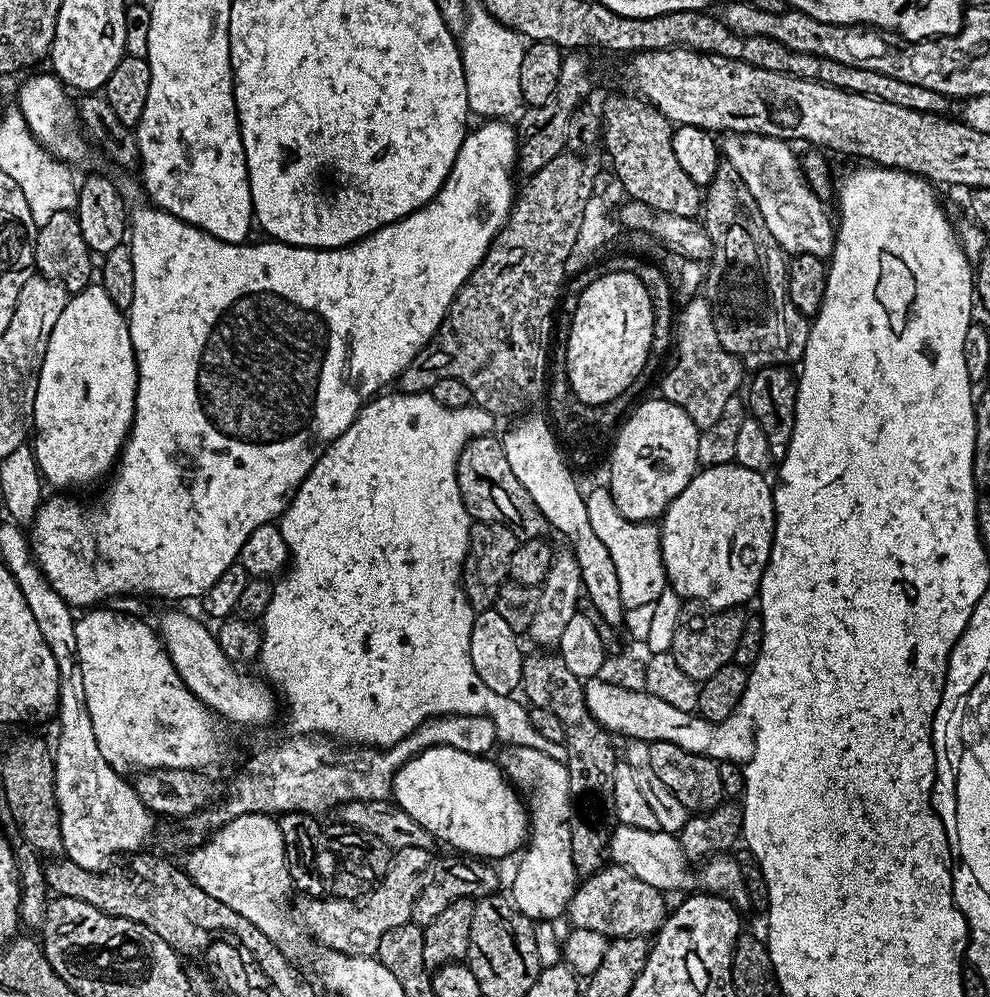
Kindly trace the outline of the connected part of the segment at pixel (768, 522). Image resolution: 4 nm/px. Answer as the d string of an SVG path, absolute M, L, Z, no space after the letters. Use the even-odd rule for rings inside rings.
M723 464L697 471L692 481L678 494L659 521L661 560L671 591L685 601L699 602L708 610L740 608L760 591L760 579L768 565L776 511L772 501L773 485L763 472L746 470L746 466Z

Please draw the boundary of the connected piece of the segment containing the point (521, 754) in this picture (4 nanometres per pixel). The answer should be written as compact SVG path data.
M513 744L507 745L500 760L505 777L513 785L532 784L532 793L526 796L526 808L530 813L530 847L519 857L520 865L512 880L510 899L516 909L533 922L563 917L578 883L572 861L574 801L570 794L568 765L550 758L550 754L542 754L542 750Z

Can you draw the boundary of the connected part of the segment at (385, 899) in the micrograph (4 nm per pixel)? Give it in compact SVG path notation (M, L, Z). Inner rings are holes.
M418 846L395 849L388 869L384 871L379 883L369 891L373 891L369 896L362 897L357 904L352 900L308 898L298 908L299 919L319 947L351 956L375 957L382 934L386 934L386 930L394 930L394 926L402 926L411 921L412 903L416 901L429 867L429 849Z

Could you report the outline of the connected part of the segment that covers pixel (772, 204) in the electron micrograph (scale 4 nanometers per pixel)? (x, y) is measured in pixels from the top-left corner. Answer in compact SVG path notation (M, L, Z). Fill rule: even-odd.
M733 132L725 135L719 141L718 147L722 153L723 159L730 165L734 166L734 170L738 170L738 174L742 178L742 182L746 182L747 188L750 189L750 194L754 194L754 202L758 202L758 210L762 210L762 219L765 220L766 226L770 229L770 234L774 234L774 242L778 242L778 246L784 249L785 253L795 254L801 256L802 254L814 254L818 259L827 261L832 255L832 245L834 243L834 220L828 217L828 212L824 209L824 204L821 197L812 189L811 184L808 183L803 171L801 171L802 164L796 156L792 153L793 145L786 140L779 140L773 136L759 136L758 134L750 134L749 132Z

